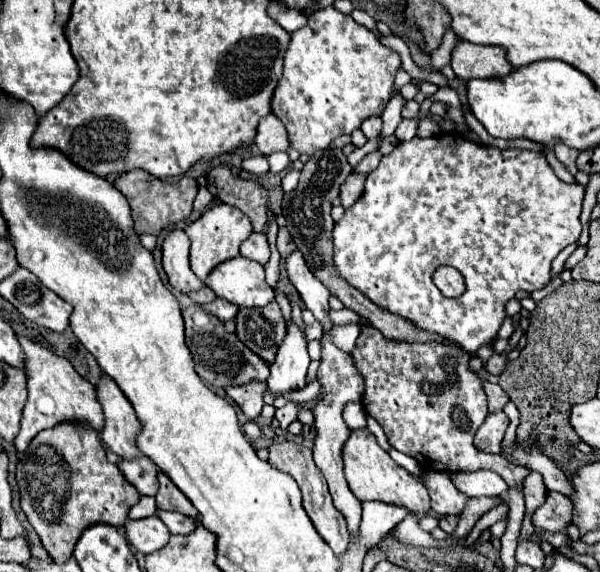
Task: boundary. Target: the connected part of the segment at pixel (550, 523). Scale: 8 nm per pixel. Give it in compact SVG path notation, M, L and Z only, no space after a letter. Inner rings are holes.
M548 491L546 503L534 511L532 523L534 527L540 527L544 531L562 531L564 527L570 525L570 515L572 501L562 493Z

